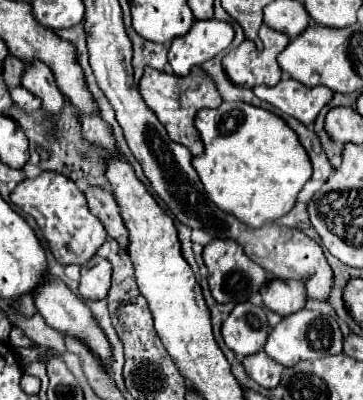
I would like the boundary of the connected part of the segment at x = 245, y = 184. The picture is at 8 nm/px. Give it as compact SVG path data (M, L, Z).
M235 101L217 109L201 109L195 127L203 139L205 151L193 157L193 167L209 199L225 213L235 215L249 227L261 227L287 215L305 185L311 179L311 161L295 131L271 111Z

